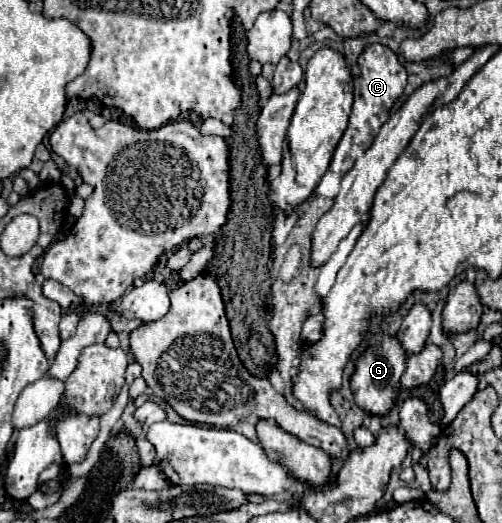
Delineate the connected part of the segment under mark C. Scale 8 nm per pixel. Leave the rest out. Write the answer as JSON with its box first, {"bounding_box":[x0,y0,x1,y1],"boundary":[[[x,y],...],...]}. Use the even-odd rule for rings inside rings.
{"bounding_box":[329,44,407,176],"boundary":[[[367,44],[365,50],[359,54],[357,66],[359,66],[359,74],[353,76],[355,102],[349,116],[349,126],[337,144],[331,166],[329,166],[339,176],[349,172],[355,164],[355,158],[363,156],[365,150],[373,144],[373,138],[377,136],[379,128],[389,120],[389,110],[397,102],[397,98],[403,94],[403,88],[407,84],[405,66],[399,62],[397,54],[383,44]]]}

